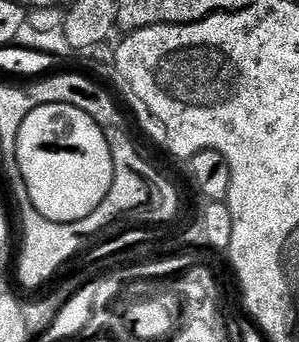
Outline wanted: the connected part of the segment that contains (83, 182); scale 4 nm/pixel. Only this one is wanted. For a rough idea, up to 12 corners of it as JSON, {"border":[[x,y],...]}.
{"border":[[39,106],[17,135],[29,200],[52,224],[87,218],[113,185],[91,114]]}

